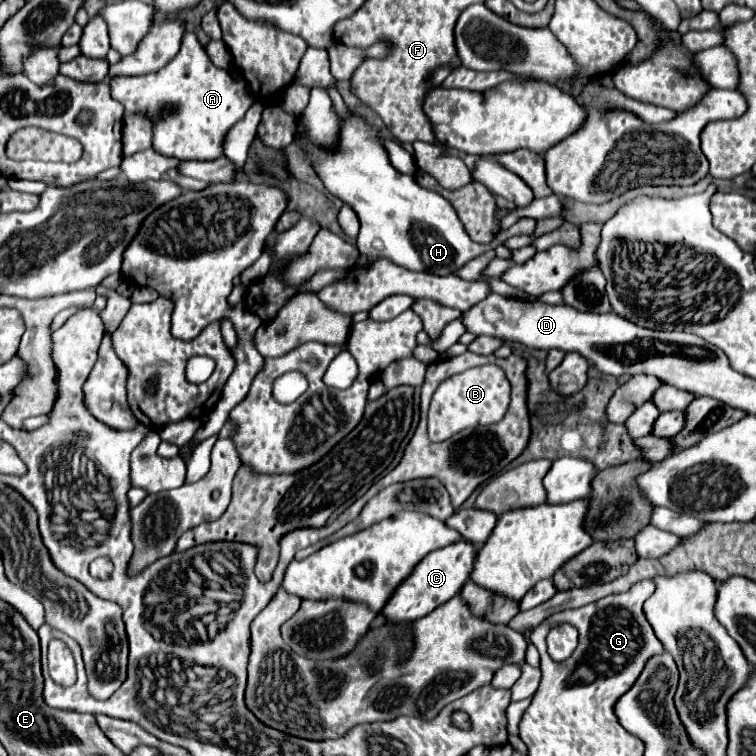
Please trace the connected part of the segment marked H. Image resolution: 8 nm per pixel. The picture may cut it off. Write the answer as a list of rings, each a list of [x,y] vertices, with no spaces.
[[[354,113],[350,119],[342,121],[340,139],[342,149],[338,153],[326,153],[312,147],[306,149],[314,153],[314,169],[324,187],[350,205],[360,219],[358,265],[388,257],[410,271],[452,275],[488,249],[470,239],[456,211],[442,195],[420,187],[412,175],[398,173],[390,165],[380,135],[368,127],[360,115]]]

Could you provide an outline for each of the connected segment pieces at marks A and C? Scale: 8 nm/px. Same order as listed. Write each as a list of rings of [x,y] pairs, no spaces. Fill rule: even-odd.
[[[186,33],[178,55],[156,73],[140,77],[112,79],[112,97],[124,103],[126,113],[148,111],[156,113],[160,107],[176,107],[174,115],[160,119],[154,127],[154,151],[174,157],[178,161],[200,159],[210,161],[224,155],[224,139],[228,131],[244,119],[244,105],[250,105],[250,91],[244,79],[234,81],[226,69],[218,69],[198,43],[194,33]]]
[[[466,541],[452,543],[444,549],[432,551],[428,557],[424,557],[414,571],[396,587],[396,593],[390,595],[386,605],[382,607],[382,617],[388,623],[402,623],[402,621],[416,621],[430,611],[434,611],[438,605],[446,603],[454,595],[460,593],[460,587],[468,579],[468,571],[472,571],[472,559],[476,557],[474,545]]]

